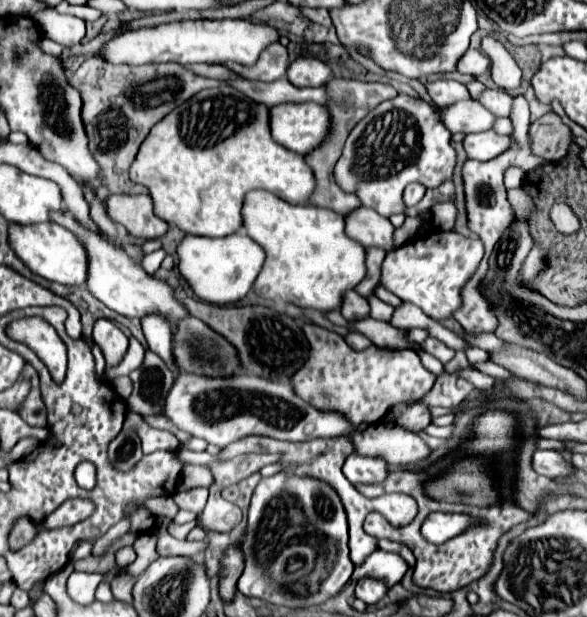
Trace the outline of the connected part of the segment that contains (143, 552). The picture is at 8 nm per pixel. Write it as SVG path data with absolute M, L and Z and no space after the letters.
M141 534L141 536L135 540L133 548L135 548L135 552L137 552L137 560L131 562L129 566L125 566L125 572L127 572L129 576L139 576L153 560L159 558L159 554L157 554L157 550L155 550L155 544L157 544L157 538L155 538L153 534Z

